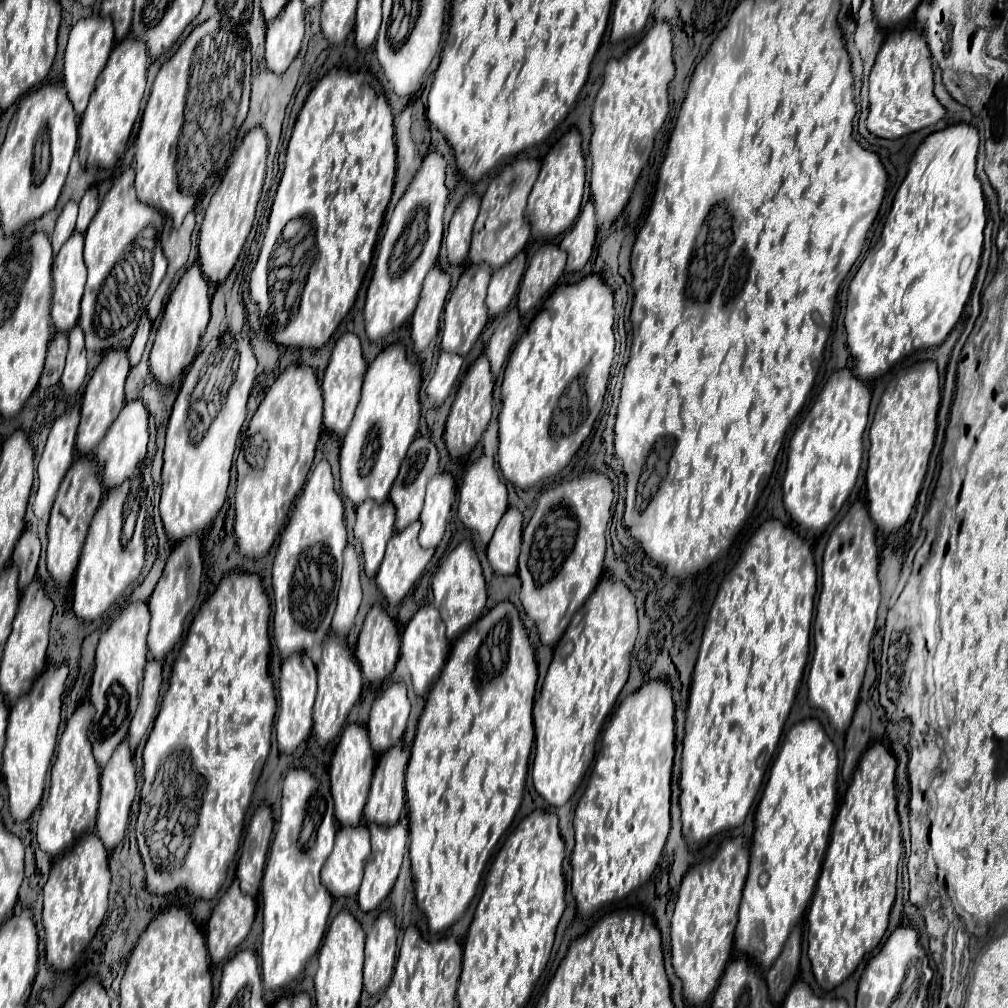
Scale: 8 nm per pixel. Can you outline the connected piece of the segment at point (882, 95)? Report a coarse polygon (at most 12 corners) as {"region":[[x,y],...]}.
{"region":[[915,28],[883,42],[869,132],[891,140],[945,116]]}

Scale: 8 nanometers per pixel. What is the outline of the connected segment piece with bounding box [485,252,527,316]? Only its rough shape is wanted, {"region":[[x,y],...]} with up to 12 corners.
{"region":[[525,252],[493,272],[485,302],[491,316],[509,306],[525,272]]}

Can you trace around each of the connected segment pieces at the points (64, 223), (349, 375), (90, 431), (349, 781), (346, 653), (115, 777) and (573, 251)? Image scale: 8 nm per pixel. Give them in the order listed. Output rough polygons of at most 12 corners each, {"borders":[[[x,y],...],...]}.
{"borders":[[[67,202],[51,234],[53,254],[75,230],[77,204]],[[345,332],[321,382],[323,424],[345,436],[367,362]],[[125,350],[95,368],[81,402],[79,454],[91,454],[125,406]],[[349,724],[329,766],[339,824],[357,826],[375,752]],[[327,636],[317,668],[313,734],[327,746],[361,696],[357,660]],[[127,738],[101,772],[97,834],[107,850],[125,836],[135,798]],[[587,202],[559,248],[565,270],[577,272],[593,252],[595,206]]]}

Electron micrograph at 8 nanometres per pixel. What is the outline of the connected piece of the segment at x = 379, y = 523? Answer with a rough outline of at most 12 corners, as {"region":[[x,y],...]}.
{"region":[[367,500],[357,508],[355,536],[363,568],[375,578],[395,532],[395,506]]}

